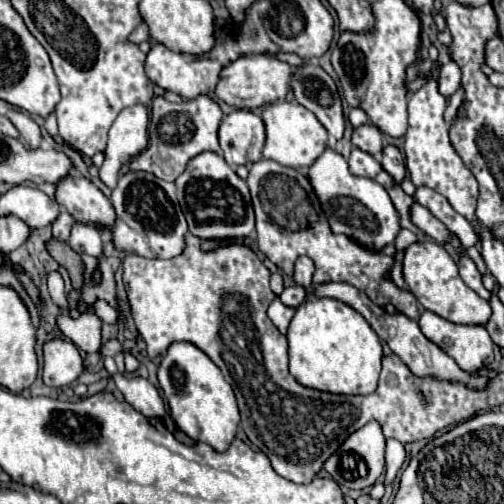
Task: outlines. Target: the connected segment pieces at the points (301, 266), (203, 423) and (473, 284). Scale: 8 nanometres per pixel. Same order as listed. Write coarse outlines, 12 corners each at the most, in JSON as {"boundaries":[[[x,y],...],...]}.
{"boundaries":[[[300,257],[294,269],[294,281],[302,287],[312,285],[314,263]],[[172,343],[158,381],[190,439],[224,451],[234,391],[194,343]],[[468,255],[460,259],[460,277],[482,299],[490,291],[482,285],[482,275]]]}

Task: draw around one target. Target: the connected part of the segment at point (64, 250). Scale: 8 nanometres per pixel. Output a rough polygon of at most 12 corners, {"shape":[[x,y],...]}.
{"shape":[[46,241],[58,265],[68,269],[72,287],[82,287],[80,255],[68,243]]}

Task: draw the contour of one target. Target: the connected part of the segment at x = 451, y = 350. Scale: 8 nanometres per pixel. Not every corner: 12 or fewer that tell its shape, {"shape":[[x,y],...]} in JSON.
{"shape":[[420,309],[420,331],[460,369],[492,363],[484,325],[456,325]]}

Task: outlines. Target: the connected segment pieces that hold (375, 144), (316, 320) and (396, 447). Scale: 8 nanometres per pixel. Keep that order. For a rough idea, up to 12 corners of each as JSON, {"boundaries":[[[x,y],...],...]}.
{"boundaries":[[[372,123],[354,129],[352,143],[378,155],[382,133]],[[308,297],[286,339],[304,387],[376,391],[382,343],[336,299]],[[386,441],[386,479],[390,485],[404,463],[404,445]]]}

